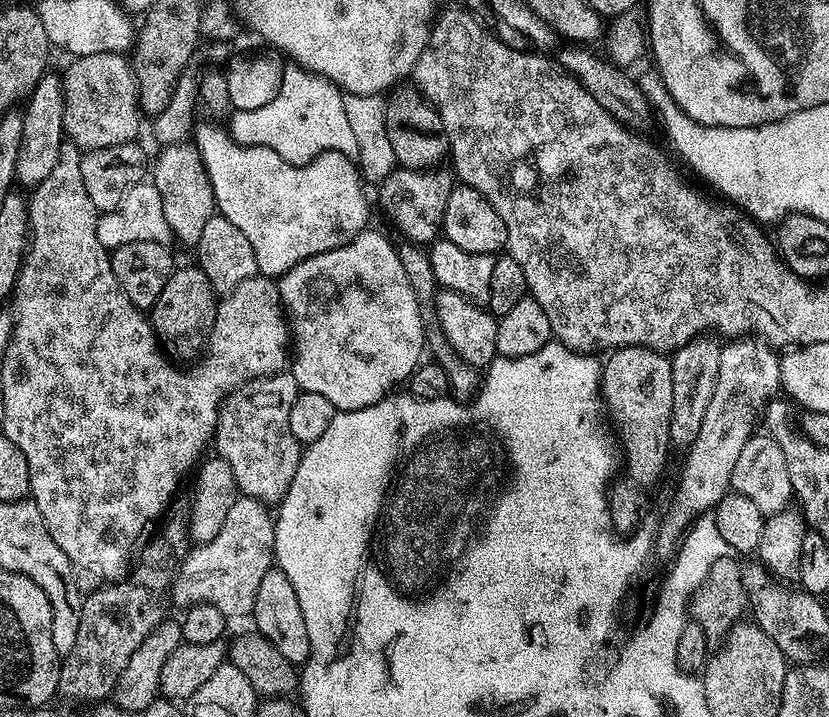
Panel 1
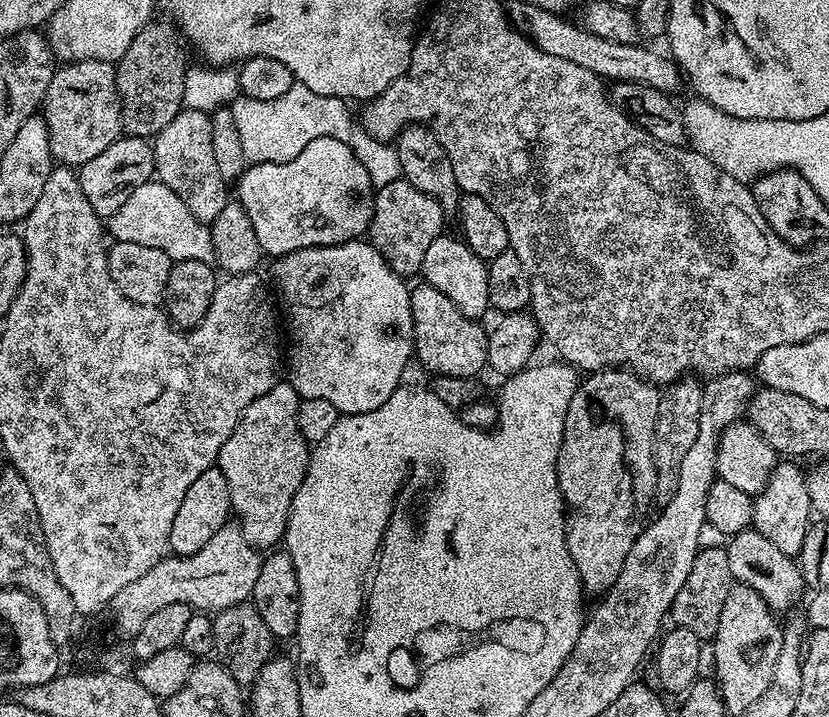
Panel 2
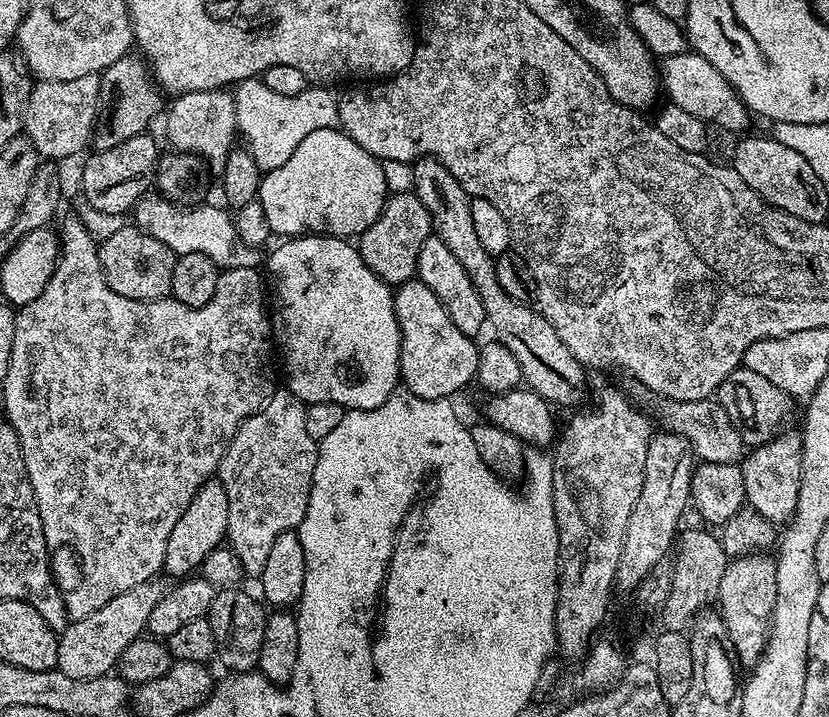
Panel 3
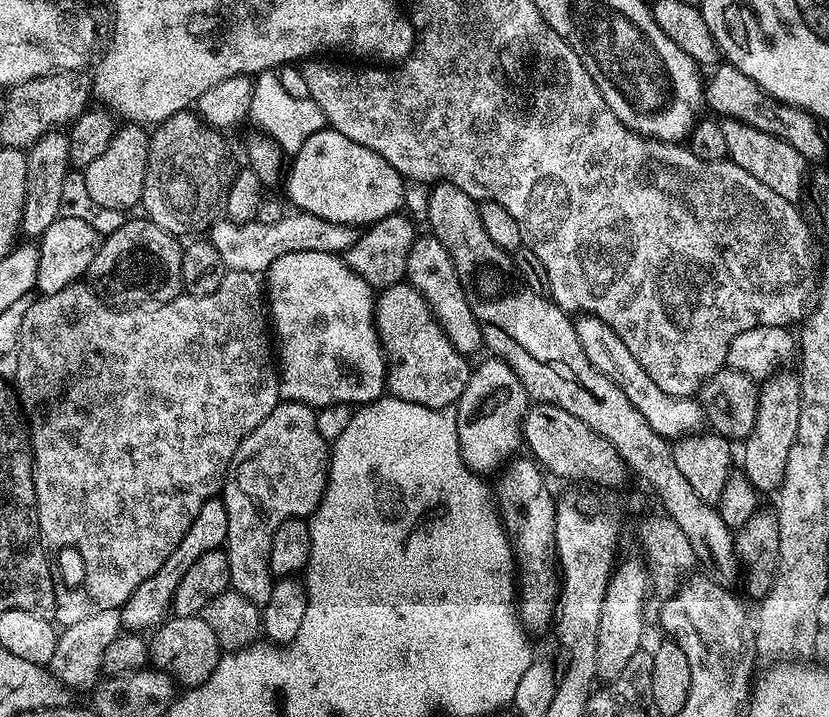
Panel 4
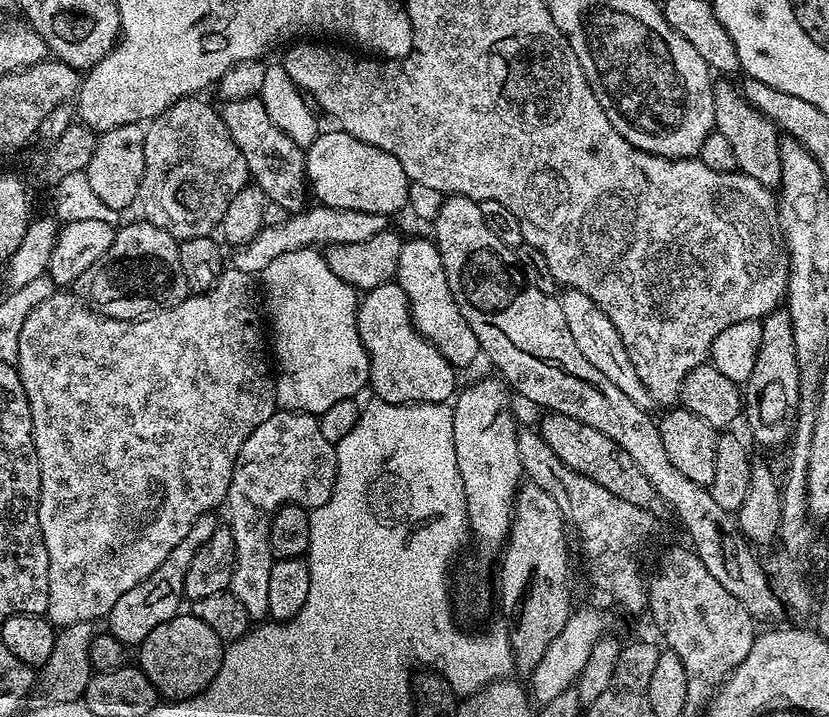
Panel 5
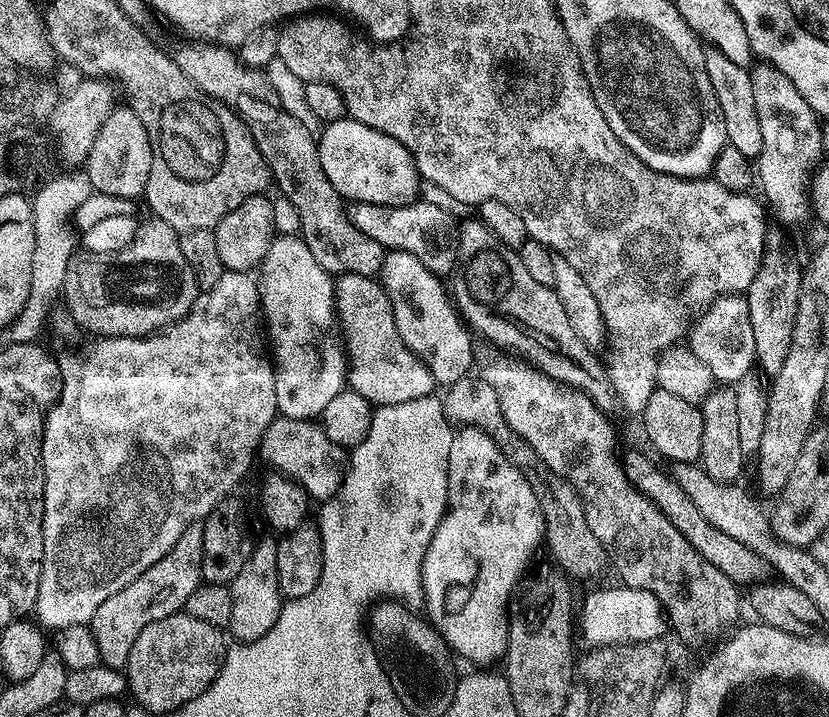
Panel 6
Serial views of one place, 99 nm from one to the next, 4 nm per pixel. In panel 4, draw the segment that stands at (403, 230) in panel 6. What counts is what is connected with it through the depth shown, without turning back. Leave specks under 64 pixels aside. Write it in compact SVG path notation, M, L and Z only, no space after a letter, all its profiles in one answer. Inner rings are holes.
M299 210L289 211L278 218L278 222L249 222L237 224L235 220L227 218L217 219L210 228L212 245L222 254L225 269L233 272L267 273L268 267L282 254L294 254L302 250L318 250L319 252L347 253L350 246L354 246L358 235L357 229L350 224L338 224L323 220Z

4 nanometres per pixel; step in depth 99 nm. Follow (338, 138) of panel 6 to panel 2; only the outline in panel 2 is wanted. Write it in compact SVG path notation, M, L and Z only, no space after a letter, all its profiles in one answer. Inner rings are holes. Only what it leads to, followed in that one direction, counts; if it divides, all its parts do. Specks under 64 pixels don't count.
M314 138L314 142L310 142L298 158L290 158L290 162L248 164L234 192L254 226L261 253L268 258L285 256L294 250L345 244L348 240L363 237L372 220L374 189L370 174L366 174L362 162L354 158L354 150L348 142L338 138Z

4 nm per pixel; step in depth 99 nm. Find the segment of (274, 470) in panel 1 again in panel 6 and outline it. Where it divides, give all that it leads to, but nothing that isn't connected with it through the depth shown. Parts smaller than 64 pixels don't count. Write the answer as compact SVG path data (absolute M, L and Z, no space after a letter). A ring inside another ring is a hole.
M277 415L264 431L258 449L259 459L265 460L279 475L299 482L308 491L309 497L323 502L331 500L342 486L346 471L346 452L339 448L330 438L326 438L319 423L298 418L286 418ZM255 541L254 547L248 553L248 560L235 573L236 577L230 581L232 589L232 613L227 631L232 632L231 639L236 642L247 642L262 638L274 622L278 622L278 614L282 607L280 583L278 582L278 554L276 553L277 541Z

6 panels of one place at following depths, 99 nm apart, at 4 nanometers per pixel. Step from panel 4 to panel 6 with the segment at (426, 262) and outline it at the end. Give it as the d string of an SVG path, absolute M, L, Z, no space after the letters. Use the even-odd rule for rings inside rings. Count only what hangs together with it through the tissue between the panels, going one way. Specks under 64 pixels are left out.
M406 250L389 251L378 277L394 310L398 334L408 349L430 370L437 385L451 386L465 379L472 368L473 333L462 319L451 295L437 273Z

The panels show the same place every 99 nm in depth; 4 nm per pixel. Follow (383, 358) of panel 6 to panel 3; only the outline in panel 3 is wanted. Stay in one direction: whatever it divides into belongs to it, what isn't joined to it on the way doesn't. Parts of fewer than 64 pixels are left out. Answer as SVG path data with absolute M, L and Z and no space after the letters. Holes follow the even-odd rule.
M413 278L395 289L392 301L400 331L400 379L407 391L413 392L418 398L447 400L455 397L455 392L462 391L471 380L473 383L477 379L480 371L480 349L477 341L462 334L462 330L454 326L450 314L446 314L446 306L438 302L430 286L426 286L419 278Z

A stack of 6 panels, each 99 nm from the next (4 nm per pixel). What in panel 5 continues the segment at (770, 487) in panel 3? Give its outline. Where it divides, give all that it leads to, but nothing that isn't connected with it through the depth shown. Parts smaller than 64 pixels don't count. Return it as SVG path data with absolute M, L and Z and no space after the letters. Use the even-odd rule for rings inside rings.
M777 310L771 312L769 316L764 317L762 321L762 342L760 343L760 350L758 352L758 358L754 364L754 370L750 374L750 378L746 381L746 387L742 392L742 404L746 409L746 420L748 416L748 428L752 431L752 436L761 444L764 448L776 448L779 444L787 445L796 431L796 415L800 409L800 367L798 366L798 354L794 348L794 330L792 329L792 323L790 322L790 314L786 310Z

